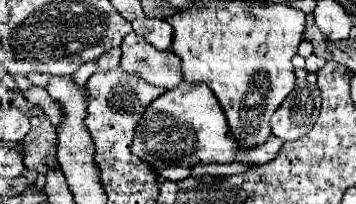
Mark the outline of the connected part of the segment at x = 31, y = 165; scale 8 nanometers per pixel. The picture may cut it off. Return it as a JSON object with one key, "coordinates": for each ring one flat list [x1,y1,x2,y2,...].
{"coordinates":[[47,114,31,118,31,132,21,140,23,144,23,162,29,170,47,174,49,170,59,170,55,158,57,150,57,132]]}

